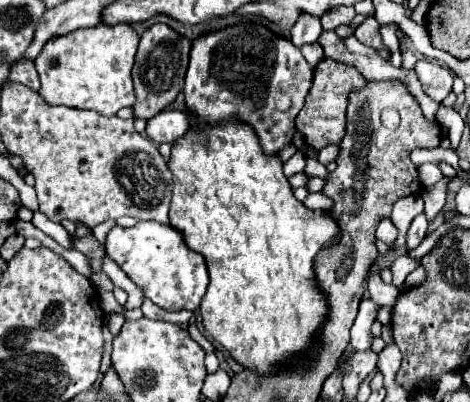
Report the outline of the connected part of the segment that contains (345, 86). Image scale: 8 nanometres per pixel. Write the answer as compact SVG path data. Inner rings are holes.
M323 59L315 67L315 77L313 77L313 87L305 99L303 109L299 111L295 125L303 133L305 141L315 147L323 149L329 143L339 143L345 135L345 111L347 111L347 99L353 89L359 89L365 85L363 75L345 63L339 63L335 59Z

